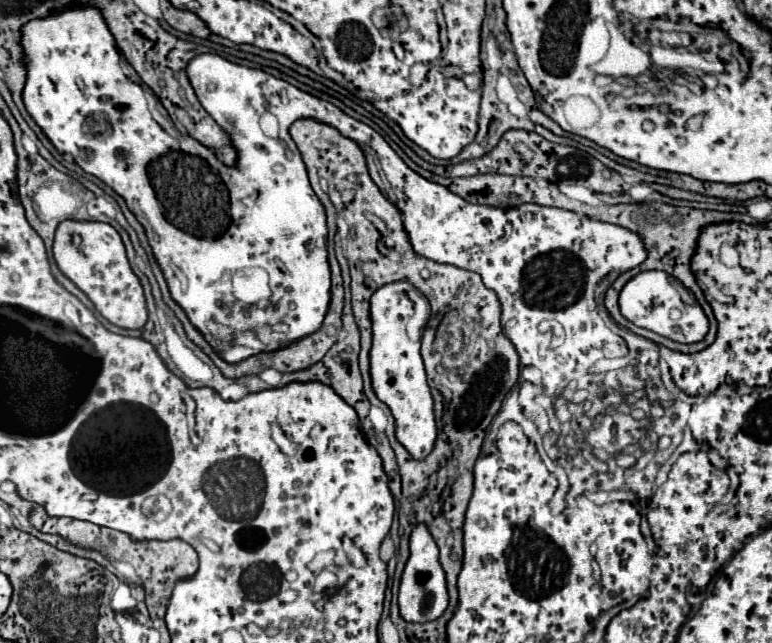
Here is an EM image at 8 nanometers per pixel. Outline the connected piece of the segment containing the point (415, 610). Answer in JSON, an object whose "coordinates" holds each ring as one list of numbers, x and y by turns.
{"coordinates":[[417,524,411,532,409,540,410,556,403,570,398,594,398,606,401,610,401,618,407,622,431,622,439,618,447,604,447,586,445,586,445,572,439,564,439,550,432,535,425,524]]}

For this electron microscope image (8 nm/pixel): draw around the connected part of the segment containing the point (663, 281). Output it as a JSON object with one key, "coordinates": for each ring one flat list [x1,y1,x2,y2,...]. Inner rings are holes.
{"coordinates":[[645,270,633,276,619,294,619,310,635,326,653,330,683,344,703,340,709,330,707,316,694,295,680,281,661,270]]}

